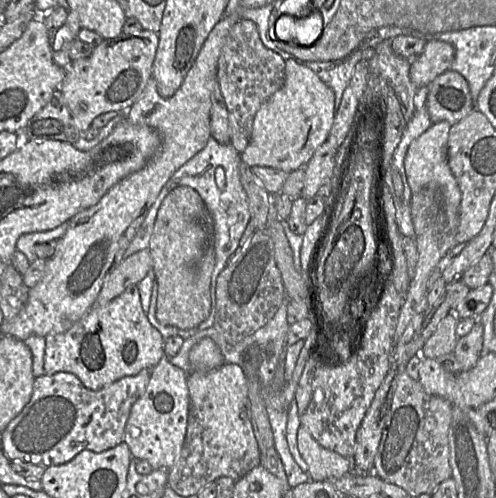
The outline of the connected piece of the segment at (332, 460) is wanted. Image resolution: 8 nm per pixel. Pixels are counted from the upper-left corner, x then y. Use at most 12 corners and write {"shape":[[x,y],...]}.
{"shape":[[303,425],[297,447],[311,481],[334,480],[354,469],[322,447]]}

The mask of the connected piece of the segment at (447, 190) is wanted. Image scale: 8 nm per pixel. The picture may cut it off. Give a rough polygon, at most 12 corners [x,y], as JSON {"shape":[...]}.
{"shape":[[432,125],[408,147],[404,168],[412,193],[438,188],[448,218],[461,191],[449,167],[452,125]]}

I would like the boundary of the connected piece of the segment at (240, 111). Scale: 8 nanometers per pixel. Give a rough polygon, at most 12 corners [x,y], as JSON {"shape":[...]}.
{"shape":[[252,20],[231,27],[217,79],[241,154],[285,59]]}

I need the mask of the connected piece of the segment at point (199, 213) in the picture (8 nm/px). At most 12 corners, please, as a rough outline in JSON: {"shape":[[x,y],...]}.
{"shape":[[193,188],[164,198],[148,247],[156,318],[208,318],[212,215]]}

